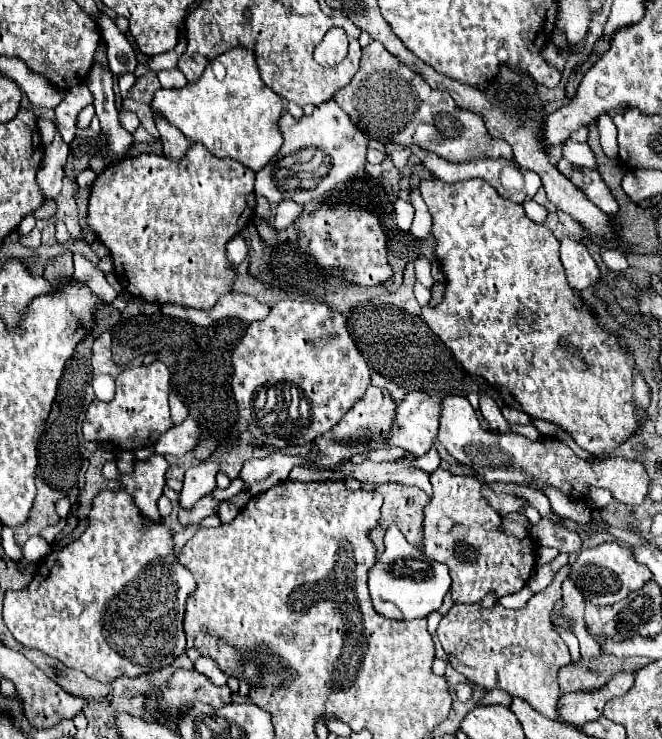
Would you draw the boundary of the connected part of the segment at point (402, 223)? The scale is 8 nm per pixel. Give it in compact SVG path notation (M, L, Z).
M398 200L394 204L394 212L396 212L396 222L400 230L410 230L412 226L412 218L414 218L414 206L408 200Z

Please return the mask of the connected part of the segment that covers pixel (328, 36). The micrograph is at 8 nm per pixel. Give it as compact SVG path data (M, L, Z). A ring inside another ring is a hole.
M335 27L330 29L316 46L313 58L322 66L335 66L346 57L347 47L348 39L345 31Z

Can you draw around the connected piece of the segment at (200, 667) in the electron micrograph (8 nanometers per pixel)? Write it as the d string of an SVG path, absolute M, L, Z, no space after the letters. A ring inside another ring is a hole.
M202 656L202 658L198 658L196 662L194 662L194 670L196 672L200 672L200 674L204 674L208 680L214 680L214 684L226 684L226 680L228 680L228 676L216 666L216 662L212 660L212 658L208 658L208 656Z

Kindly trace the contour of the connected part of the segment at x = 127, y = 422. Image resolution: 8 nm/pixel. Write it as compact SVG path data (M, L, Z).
M154 360L150 366L136 366L122 370L116 378L114 400L110 402L94 400L88 406L82 426L84 440L112 442L128 452L154 446L156 440L166 430L172 428L168 396L170 396L170 372L160 360Z

